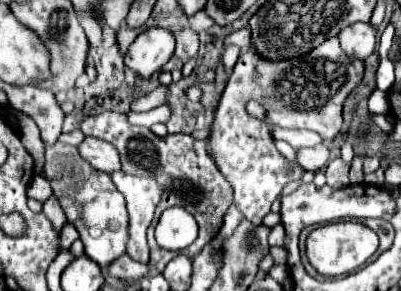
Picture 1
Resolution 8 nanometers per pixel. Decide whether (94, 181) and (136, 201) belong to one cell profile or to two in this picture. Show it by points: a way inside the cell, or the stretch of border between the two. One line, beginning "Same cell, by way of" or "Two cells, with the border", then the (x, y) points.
Two cells, with the border (110, 175), (111, 180), (117, 187), (117, 190), (119, 190), (121, 194), (124, 194), (127, 211), (130, 217), (127, 253)

